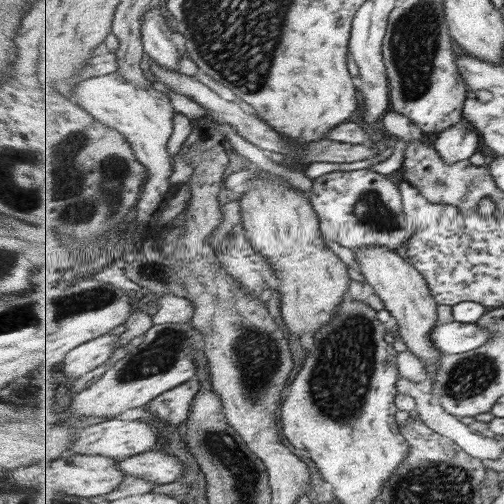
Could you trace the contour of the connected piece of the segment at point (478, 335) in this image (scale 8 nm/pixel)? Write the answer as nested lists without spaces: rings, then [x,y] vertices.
[[[453,321],[437,325],[430,337],[442,354],[459,355],[482,347],[489,340],[490,330],[477,323]]]

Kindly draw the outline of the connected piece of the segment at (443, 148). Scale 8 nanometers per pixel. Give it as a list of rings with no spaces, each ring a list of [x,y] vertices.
[[[456,124],[438,134],[433,143],[447,164],[455,164],[462,160],[469,160],[477,152],[481,140],[477,132],[463,130],[463,126]]]

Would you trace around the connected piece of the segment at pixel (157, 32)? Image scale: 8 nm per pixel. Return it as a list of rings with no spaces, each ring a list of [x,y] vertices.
[[[158,6],[148,8],[142,28],[144,52],[152,62],[177,71],[183,54],[182,45],[175,39],[176,32],[171,31],[171,28],[167,26],[168,21],[163,18]]]

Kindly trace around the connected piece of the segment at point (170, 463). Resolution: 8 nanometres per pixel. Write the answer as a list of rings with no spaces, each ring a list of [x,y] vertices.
[[[159,451],[123,458],[119,460],[119,466],[128,476],[136,476],[157,485],[175,482],[185,474],[185,466],[179,458]]]

